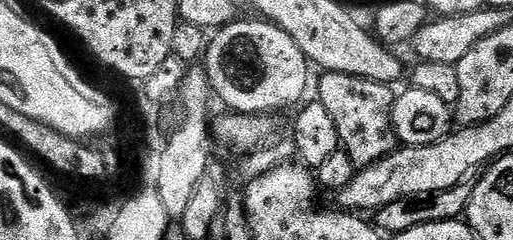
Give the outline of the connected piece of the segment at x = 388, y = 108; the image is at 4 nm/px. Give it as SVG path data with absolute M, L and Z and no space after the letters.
M326 72L320 78L315 84L316 99L327 109L327 114L331 114L335 130L339 130L341 148L358 170L370 168L376 160L394 151L395 137L391 129L395 92L390 85L334 72Z

